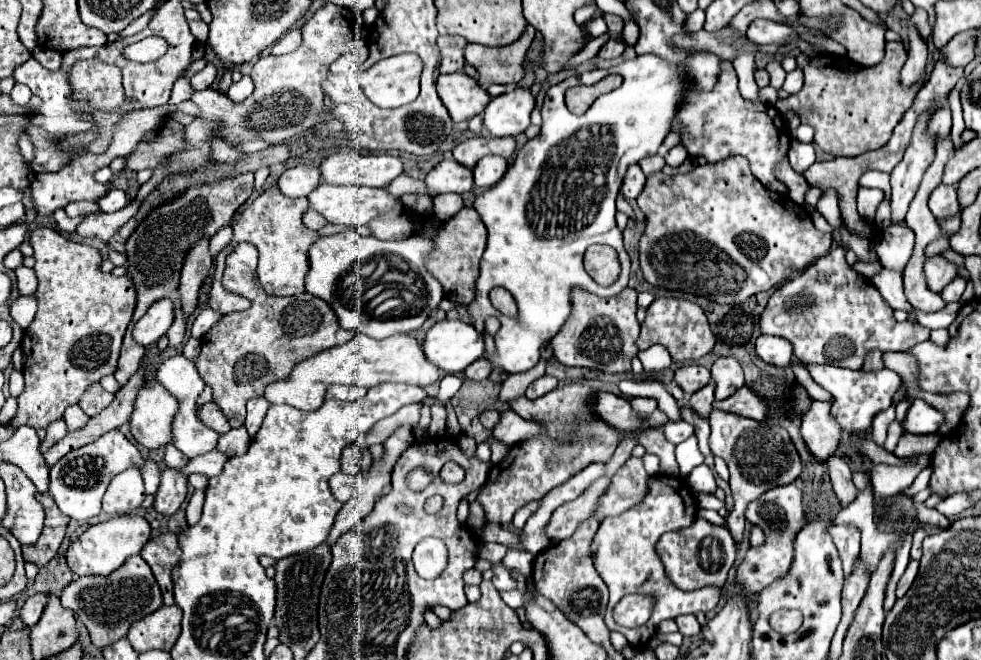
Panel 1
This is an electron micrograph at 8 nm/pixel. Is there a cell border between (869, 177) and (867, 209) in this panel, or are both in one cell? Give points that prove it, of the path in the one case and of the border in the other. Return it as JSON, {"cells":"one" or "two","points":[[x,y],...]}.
{"cells":"two","points":[[859,187],[883,190],[885,192],[886,198]]}

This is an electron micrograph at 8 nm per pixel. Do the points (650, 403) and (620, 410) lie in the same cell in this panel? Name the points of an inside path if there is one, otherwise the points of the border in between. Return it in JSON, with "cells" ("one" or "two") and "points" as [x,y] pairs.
{"cells":"two","points":[[629,399],[633,409],[643,419],[647,419],[658,408]]}

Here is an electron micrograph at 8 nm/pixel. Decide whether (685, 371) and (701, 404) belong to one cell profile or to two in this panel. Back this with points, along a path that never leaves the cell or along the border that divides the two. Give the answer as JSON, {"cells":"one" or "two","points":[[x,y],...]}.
{"cells":"two","points":[[686,398],[692,396],[692,394],[695,394],[696,392],[698,392],[698,390],[701,390],[704,386],[707,386],[712,381]]}

